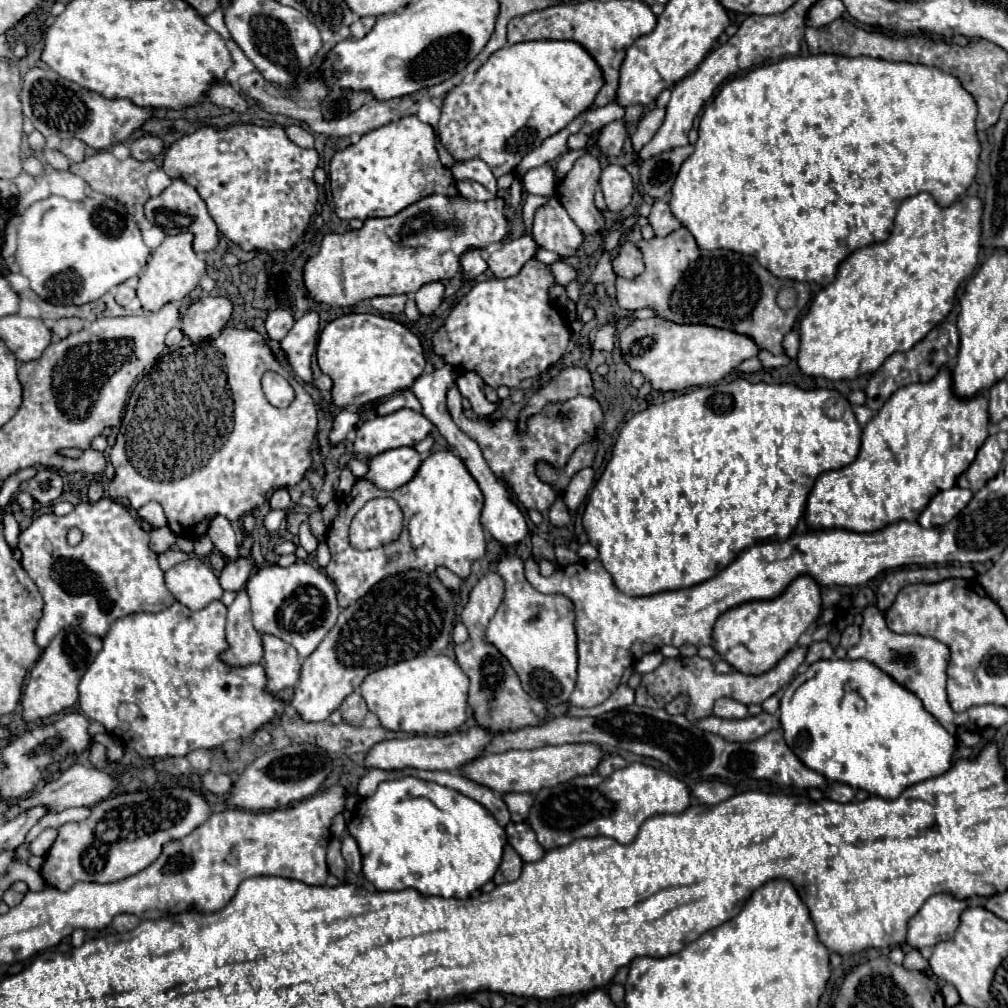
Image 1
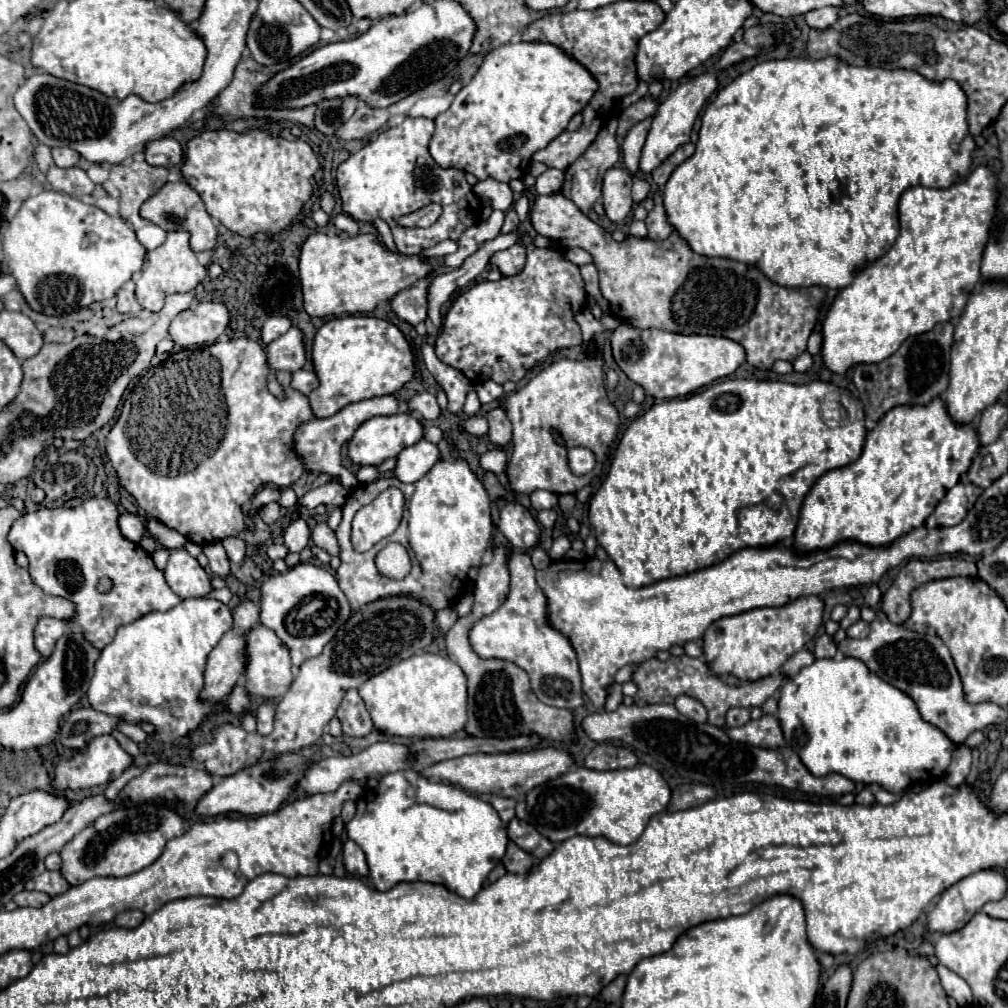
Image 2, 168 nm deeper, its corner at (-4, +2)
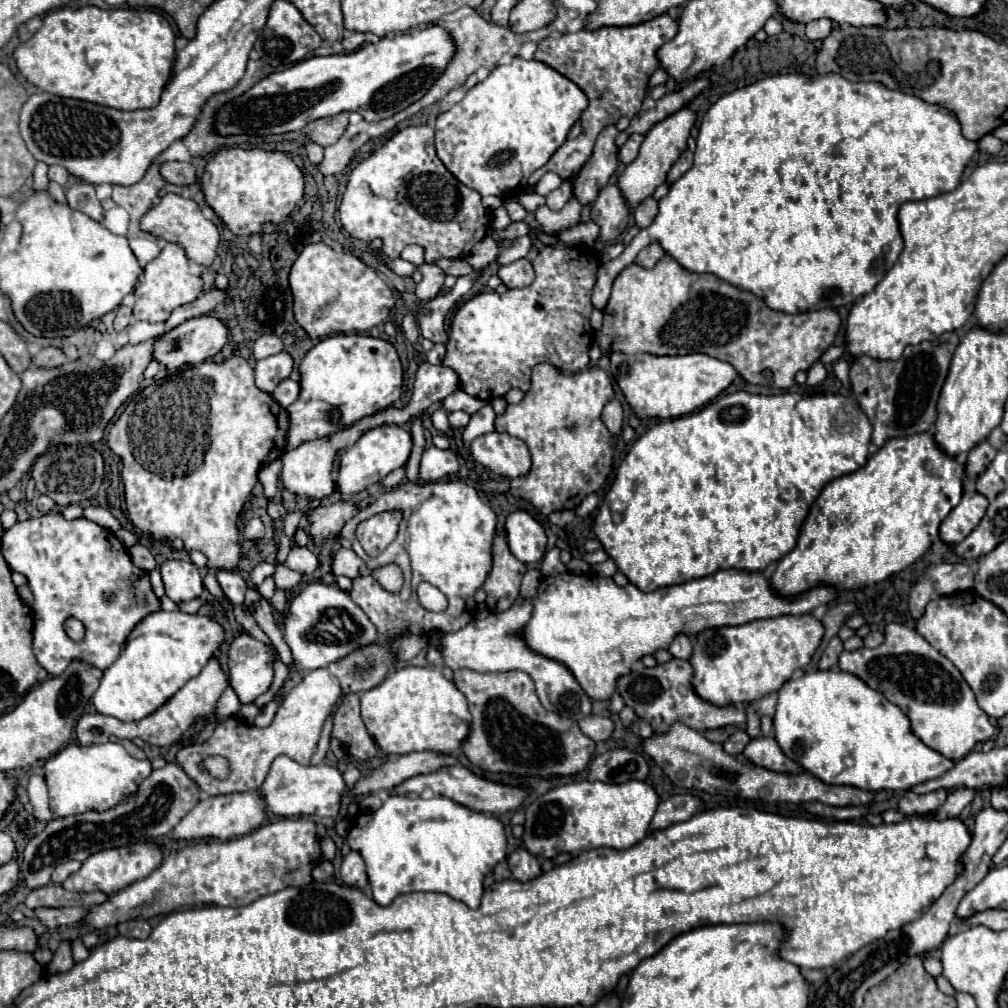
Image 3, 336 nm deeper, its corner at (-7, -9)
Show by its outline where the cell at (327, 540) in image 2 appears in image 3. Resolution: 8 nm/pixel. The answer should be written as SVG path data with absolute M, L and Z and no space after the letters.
M341 548L335 556L333 556L333 574L335 576L347 576L347 578L357 578L357 576L369 576L371 570L367 568L367 564L353 552L353 550L345 550Z

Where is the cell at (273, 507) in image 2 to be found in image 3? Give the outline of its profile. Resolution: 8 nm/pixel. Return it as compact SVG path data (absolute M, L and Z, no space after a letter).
M259 518L247 520L243 536L245 536L245 540L259 540L259 538L263 538L263 522Z

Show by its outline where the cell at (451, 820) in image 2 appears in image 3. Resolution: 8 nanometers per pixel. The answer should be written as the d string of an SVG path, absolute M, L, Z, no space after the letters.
M389 796L383 806L375 812L361 812L351 828L349 828L349 834L347 834L347 844L351 846L351 850L359 852L361 858L365 860L365 866L367 866L367 876L369 876L369 884L371 884L371 890L373 890L373 898L377 904L381 906L389 906L399 894L407 894L407 892L443 892L459 902L465 902L469 908L477 908L479 902L481 902L481 894L483 894L483 880L487 874L491 874L491 870L495 868L497 862L505 860L505 850L507 850L507 838L505 838L505 830L503 830L503 824L495 818L495 816L487 816L487 814L479 814L479 812L473 812L445 796L435 796L431 800L423 800L423 798L407 798L407 796Z

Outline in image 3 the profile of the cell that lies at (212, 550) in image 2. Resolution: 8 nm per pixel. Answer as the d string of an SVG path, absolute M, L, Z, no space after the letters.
M219 570L217 582L223 588L225 596L233 602L233 606L243 606L243 598L245 598L245 590L247 590L247 582L243 580L243 576L239 576L237 572Z

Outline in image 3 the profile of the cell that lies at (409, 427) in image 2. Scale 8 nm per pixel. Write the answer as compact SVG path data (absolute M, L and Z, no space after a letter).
M383 424L377 428L367 430L365 434L361 434L361 438L349 446L341 460L339 460L339 476L337 476L337 492L343 496L349 494L357 494L363 492L365 488L369 488L371 484L377 484L381 478L385 478L389 472L393 472L395 468L403 466L411 454L411 434L395 424Z

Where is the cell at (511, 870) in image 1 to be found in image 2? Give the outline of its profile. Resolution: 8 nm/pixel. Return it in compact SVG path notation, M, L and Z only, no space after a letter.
M510 841L506 855L502 859L502 865L508 873L526 873L534 865L534 857Z

